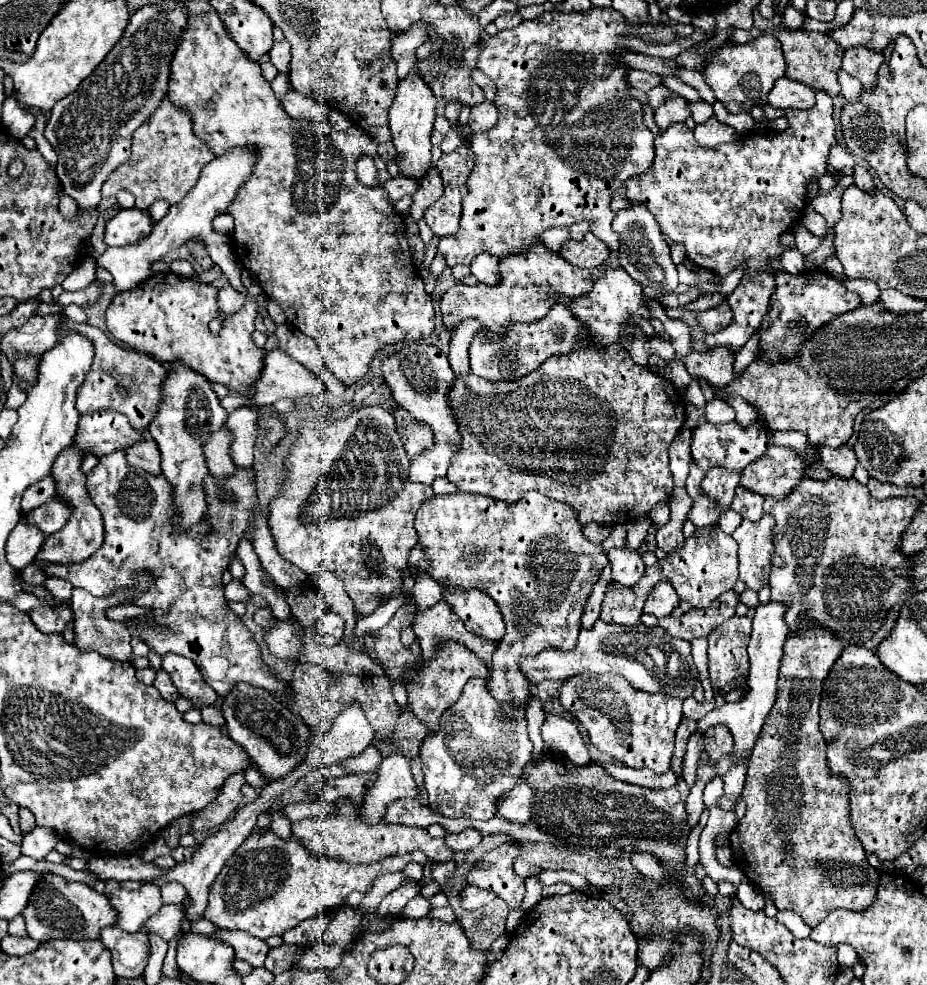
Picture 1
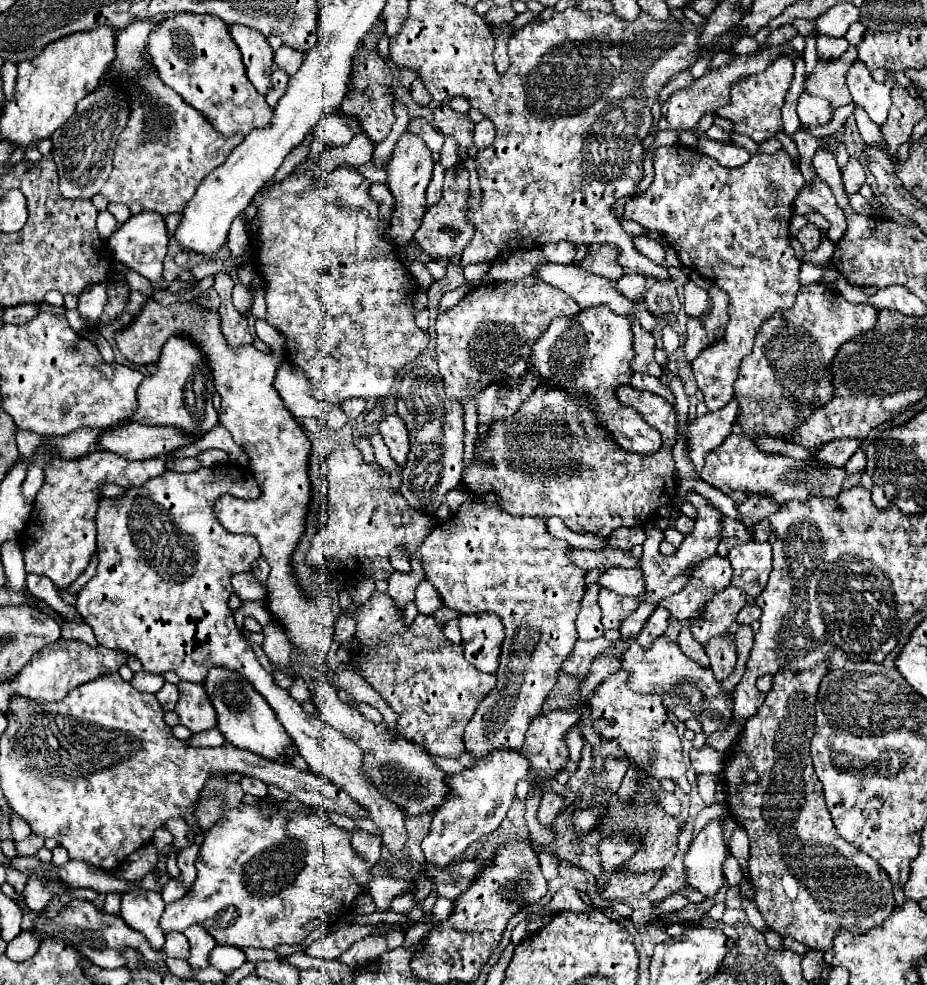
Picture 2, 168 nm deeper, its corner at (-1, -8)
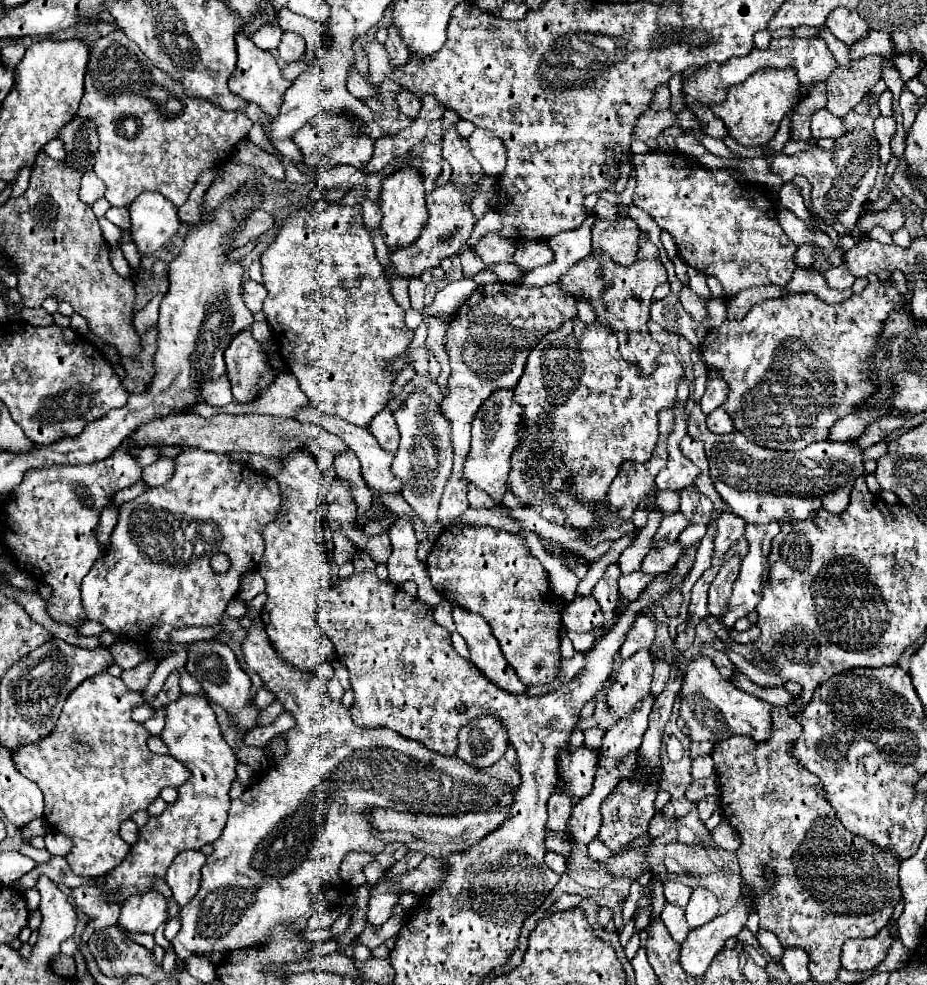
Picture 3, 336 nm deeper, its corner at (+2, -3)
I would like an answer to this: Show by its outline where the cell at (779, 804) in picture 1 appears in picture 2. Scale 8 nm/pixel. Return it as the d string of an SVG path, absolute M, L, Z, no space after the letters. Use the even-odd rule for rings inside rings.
M816 666L814 670L792 674L780 672L774 676L774 688L766 696L764 704L758 708L756 716L748 718L744 730L740 732L738 744L732 748L730 758L724 762L722 778L728 794L730 816L746 830L750 836L750 860L748 870L752 876L756 892L756 908L768 926L782 938L792 936L808 948L818 948L822 952L832 948L832 940L838 930L848 930L852 934L864 934L870 928L880 926L894 910L892 882L888 874L868 858L858 848L842 840L832 824L830 812L824 802L824 792L820 780L812 772L810 760L810 740L814 732L814 700L816 688L824 678L826 668ZM748 770L758 772L760 782L744 784L744 774ZM792 878L792 884L786 882Z

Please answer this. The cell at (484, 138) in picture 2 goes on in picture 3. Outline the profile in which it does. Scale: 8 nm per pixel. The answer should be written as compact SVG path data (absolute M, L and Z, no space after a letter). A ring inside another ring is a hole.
M477 127L469 137L469 145L471 145L473 157L481 163L485 175L495 175L495 177L501 175L507 161L505 145L493 131Z

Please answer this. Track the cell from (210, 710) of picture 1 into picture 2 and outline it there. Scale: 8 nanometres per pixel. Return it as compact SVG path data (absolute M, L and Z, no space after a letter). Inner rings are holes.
M216 727L193 735L187 743L192 747L219 747L225 745L226 740Z

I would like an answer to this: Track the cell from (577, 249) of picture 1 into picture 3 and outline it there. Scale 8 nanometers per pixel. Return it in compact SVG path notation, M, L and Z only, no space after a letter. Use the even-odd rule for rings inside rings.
M619 215L617 223L599 219L591 229L591 245L595 255L609 255L619 265L633 265L639 249L639 227L629 215Z

